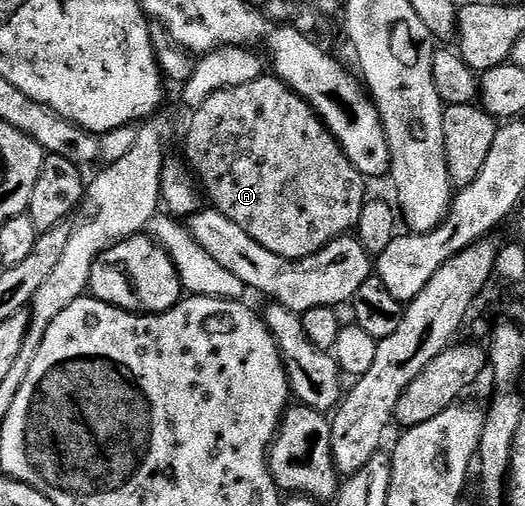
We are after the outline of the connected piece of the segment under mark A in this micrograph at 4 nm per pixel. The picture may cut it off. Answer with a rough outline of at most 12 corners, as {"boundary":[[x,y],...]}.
{"boundary":[[276,76],[192,109],[208,203],[302,260],[356,229],[366,177]]}

